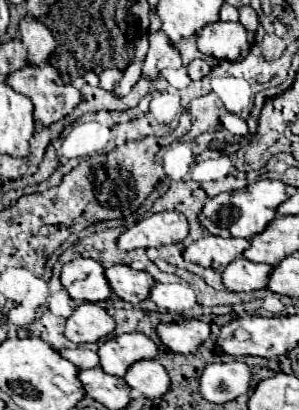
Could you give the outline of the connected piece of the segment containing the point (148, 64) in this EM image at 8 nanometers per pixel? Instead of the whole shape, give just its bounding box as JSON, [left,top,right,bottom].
[143,29,183,79]

